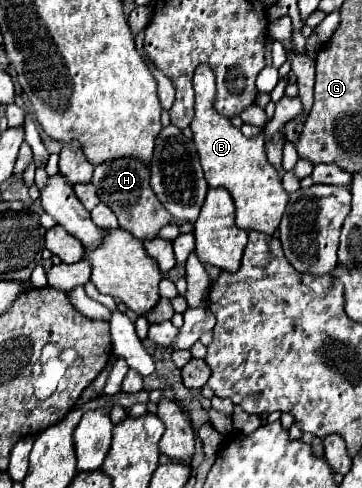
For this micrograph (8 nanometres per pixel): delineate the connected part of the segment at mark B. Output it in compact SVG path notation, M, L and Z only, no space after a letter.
M207 64L197 66L193 76L193 86L195 86L195 116L191 122L191 130L209 188L221 186L229 190L237 208L235 222L239 228L273 234L279 228L289 196L281 184L279 172L275 172L275 168L269 164L265 156L263 132L255 138L245 138L241 130L229 122L229 118L221 116L213 108L215 76Z

